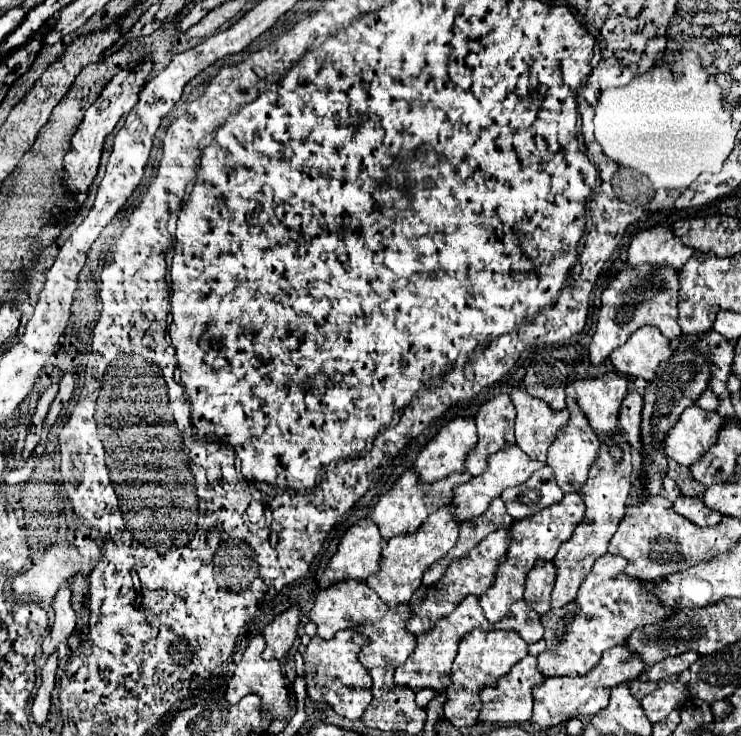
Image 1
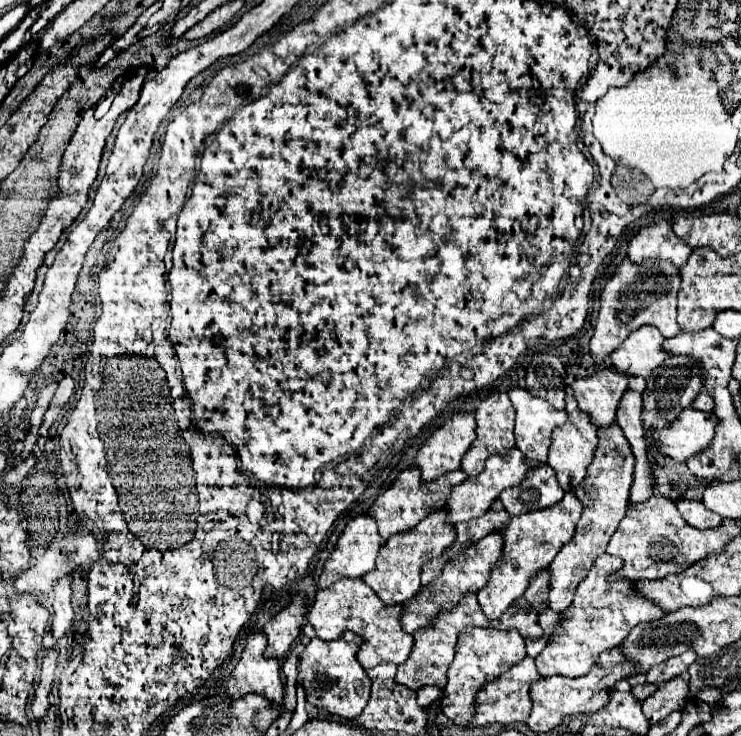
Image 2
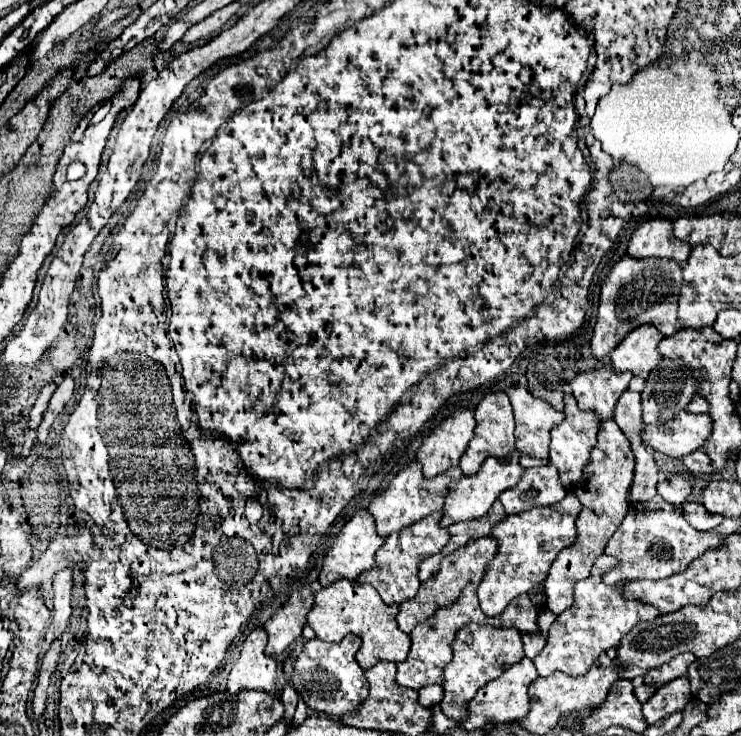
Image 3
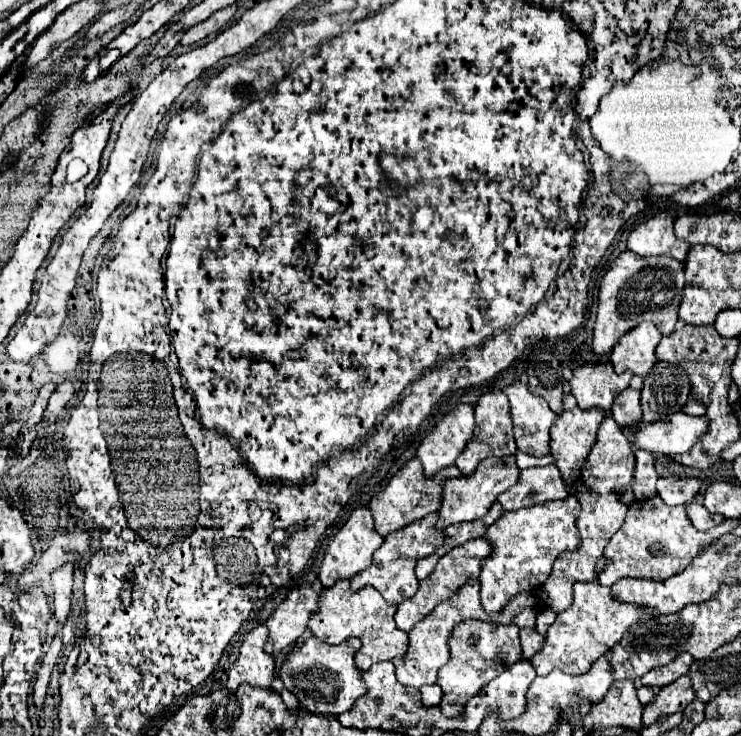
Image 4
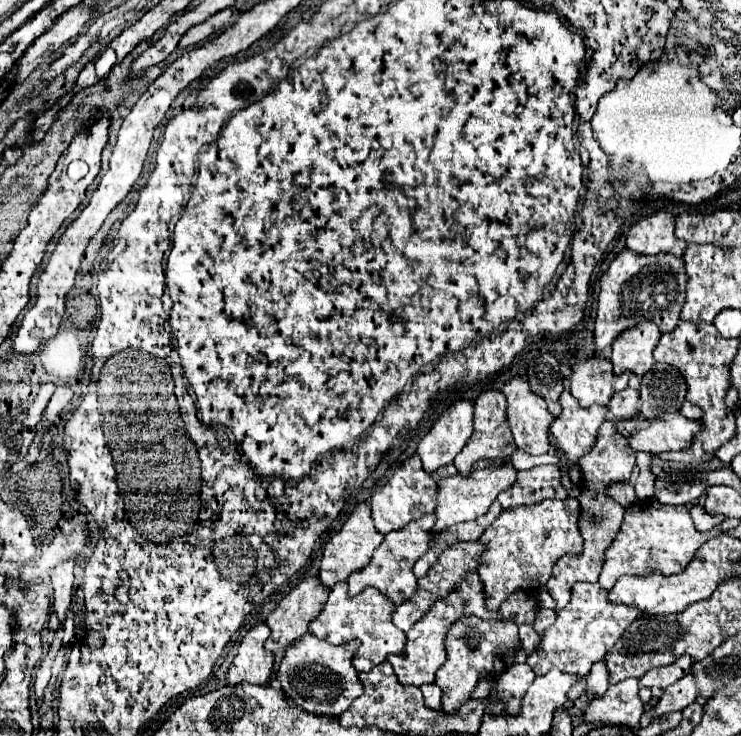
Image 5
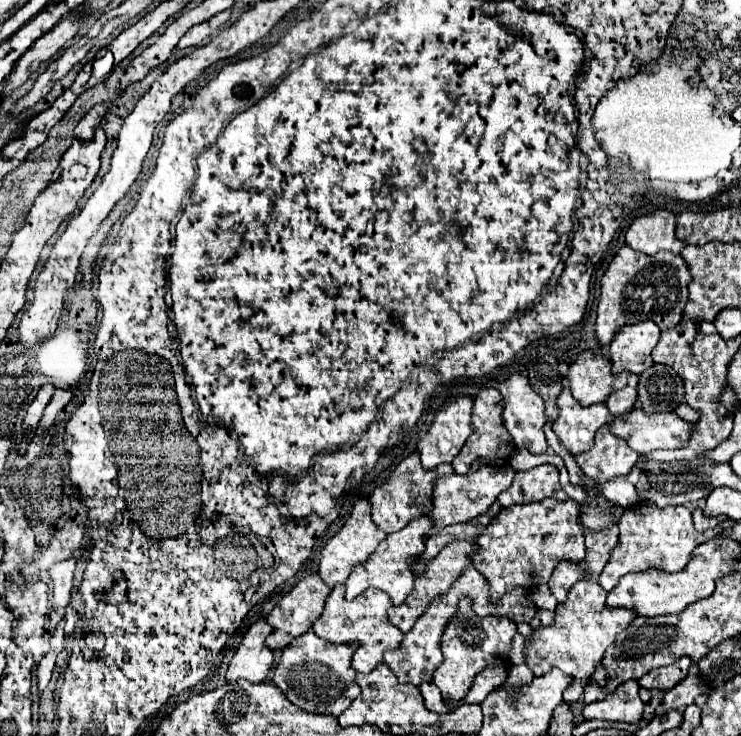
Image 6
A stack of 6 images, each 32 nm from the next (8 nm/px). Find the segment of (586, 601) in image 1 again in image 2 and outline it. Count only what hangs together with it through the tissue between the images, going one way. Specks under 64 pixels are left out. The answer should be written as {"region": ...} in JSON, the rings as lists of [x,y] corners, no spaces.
{"region":[[[604,554],[594,562],[590,574],[576,586],[574,604],[562,614],[560,624],[556,626],[550,642],[536,658],[536,668],[540,676],[584,676],[594,666],[600,652],[620,646],[636,624],[658,620],[664,616],[664,612],[660,612],[656,604],[636,596],[630,580],[618,580],[612,584],[606,580],[612,572],[620,568],[620,558]]]}

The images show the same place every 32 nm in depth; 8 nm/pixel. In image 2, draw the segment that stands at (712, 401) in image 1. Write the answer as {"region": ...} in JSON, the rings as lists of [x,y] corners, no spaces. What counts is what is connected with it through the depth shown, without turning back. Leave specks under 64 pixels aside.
{"region":[[[704,390],[704,392],[700,392],[700,396],[692,402],[692,408],[696,408],[696,410],[700,410],[700,412],[710,412],[712,410],[712,398],[710,398],[710,394]]]}

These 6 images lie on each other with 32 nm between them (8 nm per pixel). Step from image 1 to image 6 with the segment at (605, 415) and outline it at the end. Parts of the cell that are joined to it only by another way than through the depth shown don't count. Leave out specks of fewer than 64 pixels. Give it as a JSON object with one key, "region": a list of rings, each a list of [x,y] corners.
{"region":[[[584,350],[568,368],[568,382],[574,398],[582,406],[606,402],[612,390],[626,386],[628,372],[612,374],[612,364],[606,354]]]}

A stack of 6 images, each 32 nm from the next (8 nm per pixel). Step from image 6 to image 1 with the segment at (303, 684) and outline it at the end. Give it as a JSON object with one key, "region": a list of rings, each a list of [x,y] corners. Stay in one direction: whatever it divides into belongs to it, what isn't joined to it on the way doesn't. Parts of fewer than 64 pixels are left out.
{"region":[[[342,630],[332,640],[322,640],[314,636],[310,646],[304,652],[304,678],[306,678],[306,692],[310,694],[310,702],[316,706],[328,706],[336,714],[346,716],[350,720],[358,720],[364,714],[364,708],[372,700],[372,678],[368,670],[358,662],[358,652],[366,644],[366,636],[354,630]]]}

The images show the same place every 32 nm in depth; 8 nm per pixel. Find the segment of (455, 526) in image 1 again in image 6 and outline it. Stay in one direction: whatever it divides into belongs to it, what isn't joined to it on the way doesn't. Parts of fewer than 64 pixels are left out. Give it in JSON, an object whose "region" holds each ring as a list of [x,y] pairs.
{"region":[[[426,516],[412,520],[412,524],[404,526],[400,532],[392,532],[388,534],[372,552],[372,556],[368,556],[368,560],[364,564],[360,564],[360,568],[352,570],[352,574],[346,580],[346,598],[352,600],[358,594],[362,594],[366,588],[376,586],[380,590],[384,590],[394,606],[400,606],[406,596],[412,592],[412,556],[420,556],[424,552],[424,540],[426,540],[426,528],[430,528],[430,520]]]}

